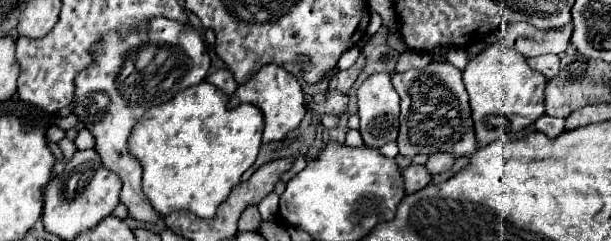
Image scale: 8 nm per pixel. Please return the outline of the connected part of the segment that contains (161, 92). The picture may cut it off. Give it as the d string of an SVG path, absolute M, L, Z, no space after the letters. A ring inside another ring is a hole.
M153 17L147 21L147 31L143 33L129 33L127 37L107 33L107 37L91 49L91 55L93 63L75 77L73 113L83 121L85 129L91 131L95 151L103 165L121 177L121 203L127 207L129 217L141 223L157 223L163 215L155 213L155 209L151 209L151 201L143 197L141 167L135 157L127 153L127 139L147 109L167 103L181 89L205 79L211 59L205 51L203 37L189 23L179 25L179 21Z

